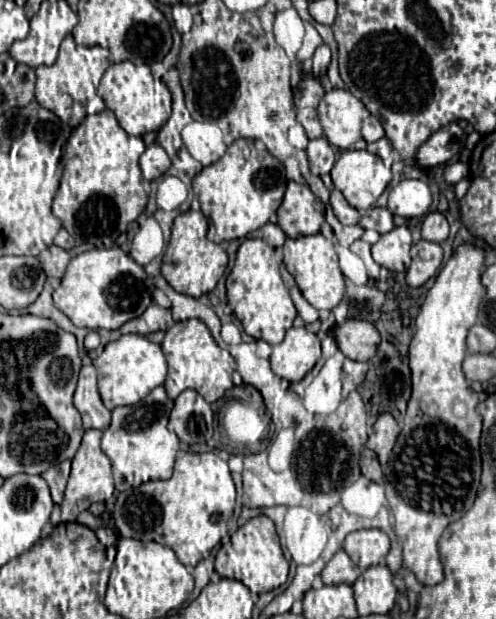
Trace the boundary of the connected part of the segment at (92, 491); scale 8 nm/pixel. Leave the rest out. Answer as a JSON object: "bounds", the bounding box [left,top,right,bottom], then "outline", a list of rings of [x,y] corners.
{"bounds":[60,429,114,523],"outline":[[[88,429],[82,437],[82,445],[80,445],[78,453],[72,459],[72,473],[70,473],[66,491],[64,491],[64,501],[60,505],[64,523],[76,521],[76,517],[82,511],[86,511],[92,503],[106,501],[114,495],[114,479],[112,479],[112,473],[110,473],[110,459],[100,449],[100,437],[102,437],[102,431]]]}

